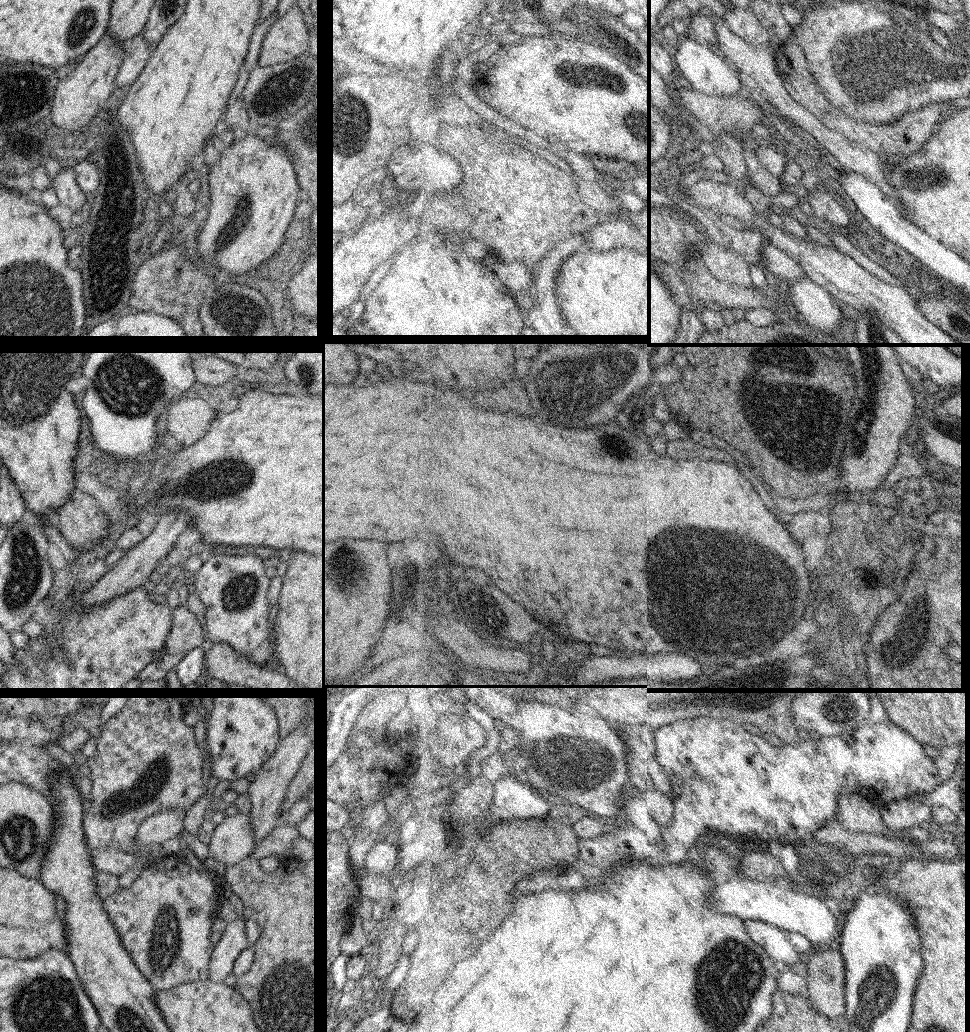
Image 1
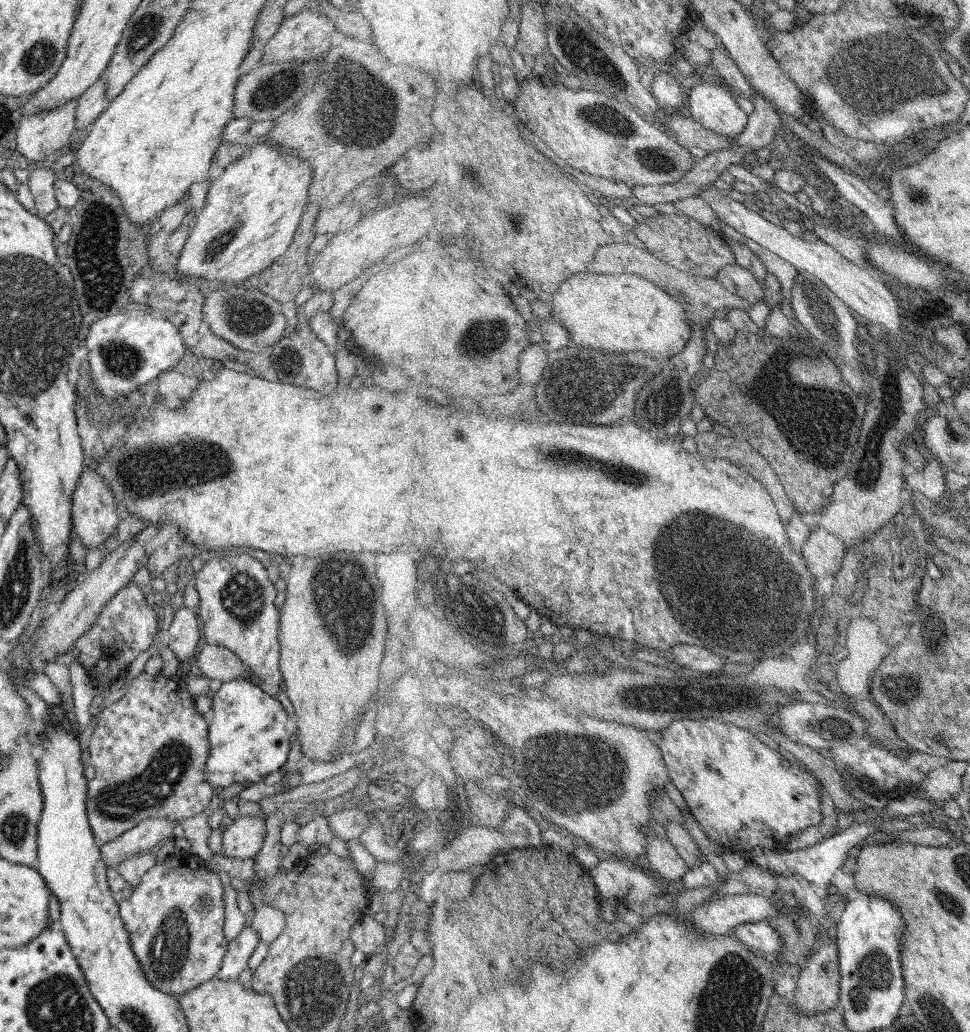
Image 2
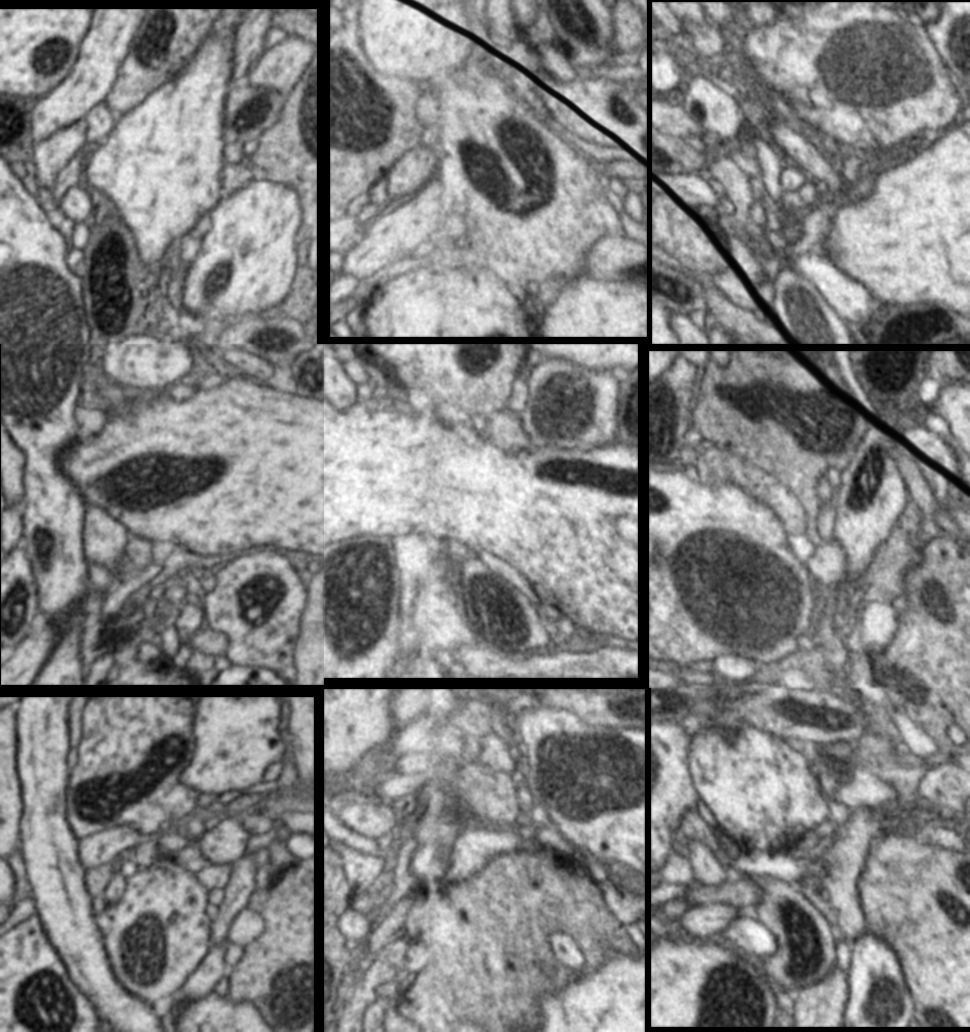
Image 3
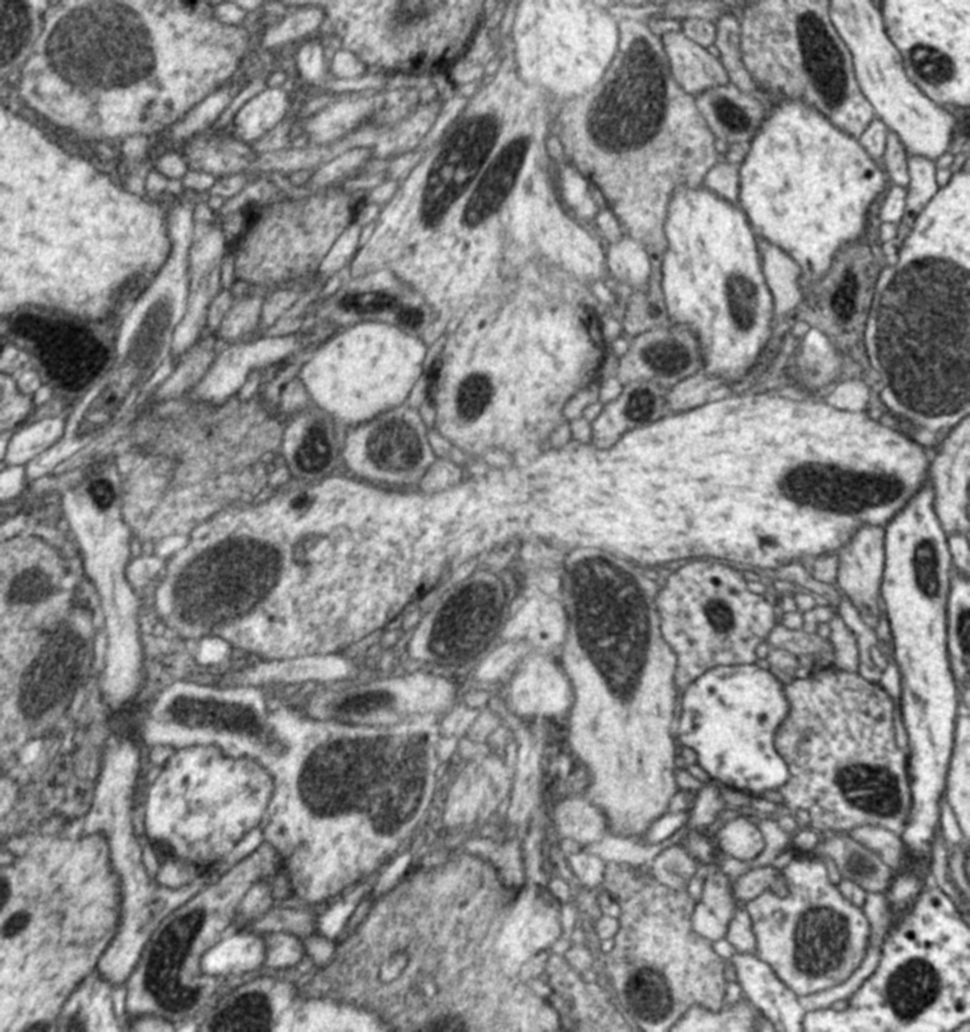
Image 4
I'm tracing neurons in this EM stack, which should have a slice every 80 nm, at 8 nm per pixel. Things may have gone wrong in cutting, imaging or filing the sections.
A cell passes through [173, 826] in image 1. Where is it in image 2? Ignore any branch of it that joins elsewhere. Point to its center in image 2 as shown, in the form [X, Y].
[146, 837]

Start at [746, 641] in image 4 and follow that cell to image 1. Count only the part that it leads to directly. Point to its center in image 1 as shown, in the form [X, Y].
[237, 606]

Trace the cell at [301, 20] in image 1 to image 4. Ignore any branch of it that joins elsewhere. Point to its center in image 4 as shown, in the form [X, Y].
[693, 67]

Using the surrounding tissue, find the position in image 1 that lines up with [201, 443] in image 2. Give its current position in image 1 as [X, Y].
[207, 462]

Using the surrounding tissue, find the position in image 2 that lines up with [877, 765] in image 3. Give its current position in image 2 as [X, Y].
[865, 772]

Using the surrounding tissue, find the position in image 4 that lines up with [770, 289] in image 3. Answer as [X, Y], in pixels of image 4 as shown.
[197, 283]

